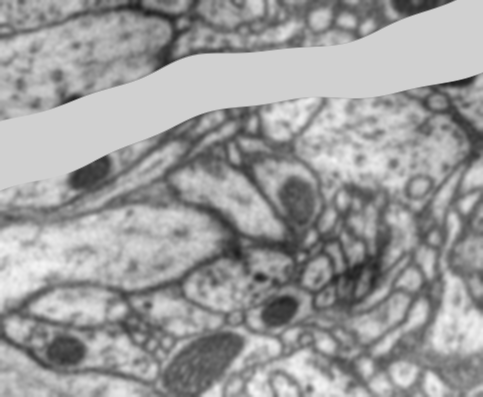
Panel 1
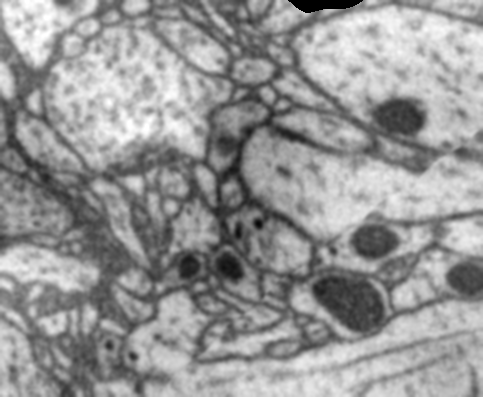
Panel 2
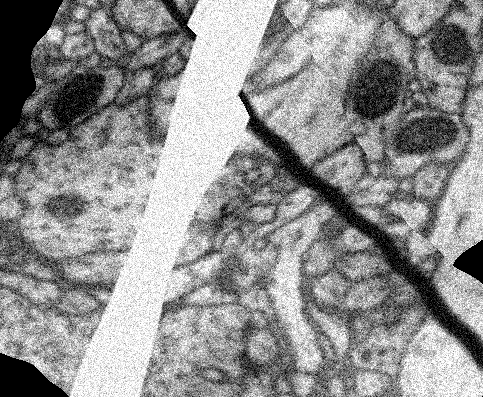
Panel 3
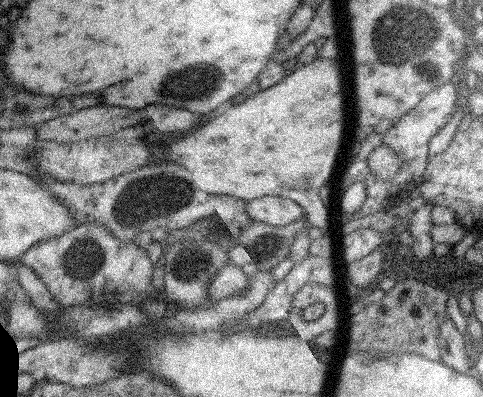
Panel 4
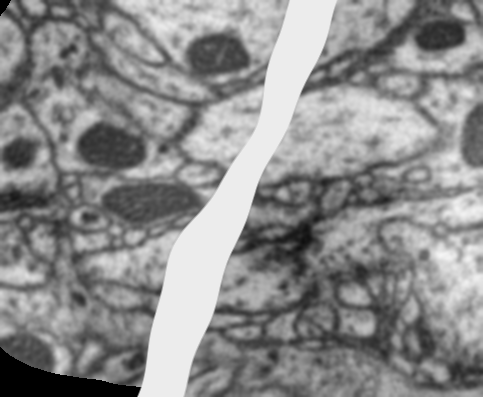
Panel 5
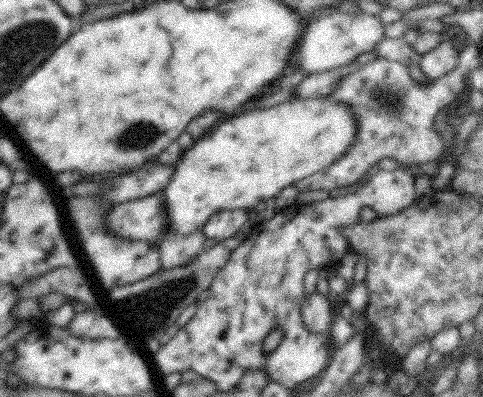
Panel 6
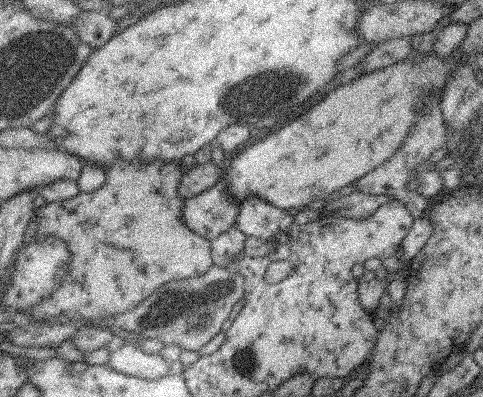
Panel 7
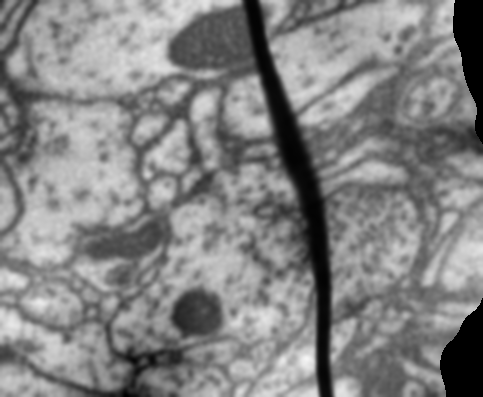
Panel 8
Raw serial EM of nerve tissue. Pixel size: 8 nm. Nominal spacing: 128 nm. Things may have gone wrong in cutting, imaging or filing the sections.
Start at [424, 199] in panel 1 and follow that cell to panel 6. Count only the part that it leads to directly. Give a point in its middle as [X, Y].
[393, 115]

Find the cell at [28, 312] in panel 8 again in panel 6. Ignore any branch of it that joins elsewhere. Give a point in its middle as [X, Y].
[87, 324]

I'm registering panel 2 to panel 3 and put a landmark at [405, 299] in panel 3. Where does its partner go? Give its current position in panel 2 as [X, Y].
[157, 353]

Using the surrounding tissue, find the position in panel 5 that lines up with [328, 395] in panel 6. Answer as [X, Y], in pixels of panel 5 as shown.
[357, 364]

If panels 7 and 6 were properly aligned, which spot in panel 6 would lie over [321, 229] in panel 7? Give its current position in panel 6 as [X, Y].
[281, 221]

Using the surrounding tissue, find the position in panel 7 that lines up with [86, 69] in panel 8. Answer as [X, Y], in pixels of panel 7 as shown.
[147, 123]

